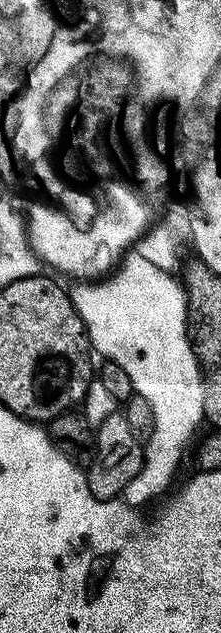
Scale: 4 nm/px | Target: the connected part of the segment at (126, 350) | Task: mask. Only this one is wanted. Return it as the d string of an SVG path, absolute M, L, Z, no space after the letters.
M139 249L128 250L106 277L98 281L76 282L69 294L85 325L90 346L96 352L99 350L104 360L121 365L121 369L129 373L129 381L133 381L135 394L145 397L145 401L149 401L149 409L153 409L153 433L143 449L143 464L137 477L125 485L121 496L128 507L143 509L146 503L153 502L170 485L179 469L183 449L199 423L204 422L203 373L187 336L187 297L183 285L172 272L160 269L152 256L150 259L135 250Z

